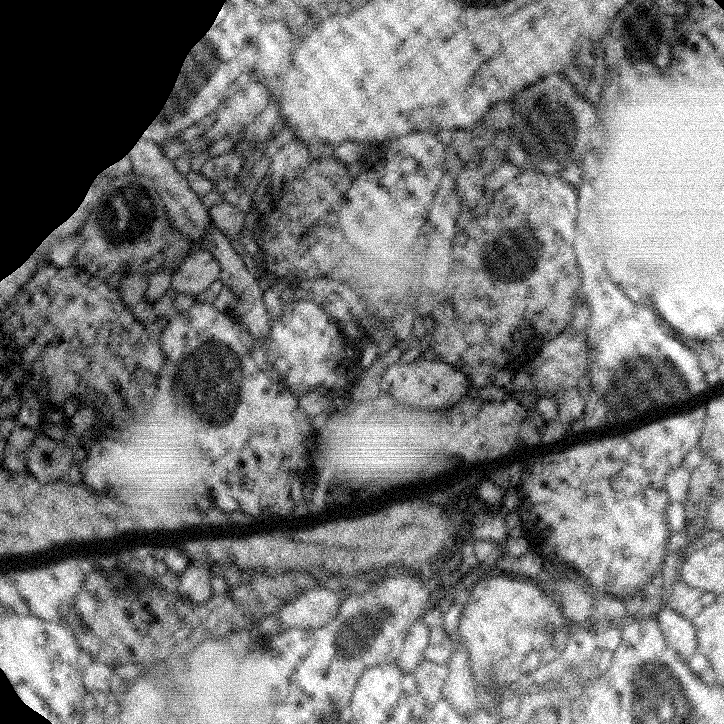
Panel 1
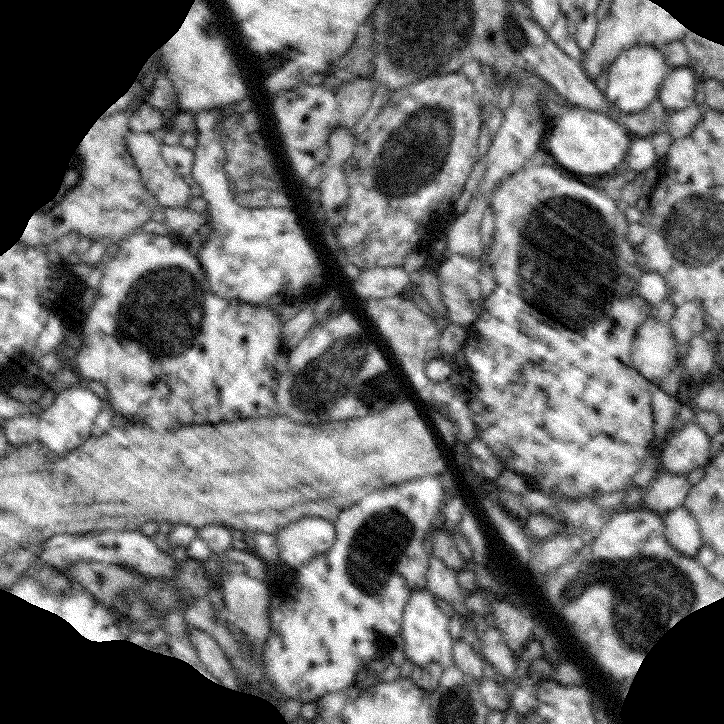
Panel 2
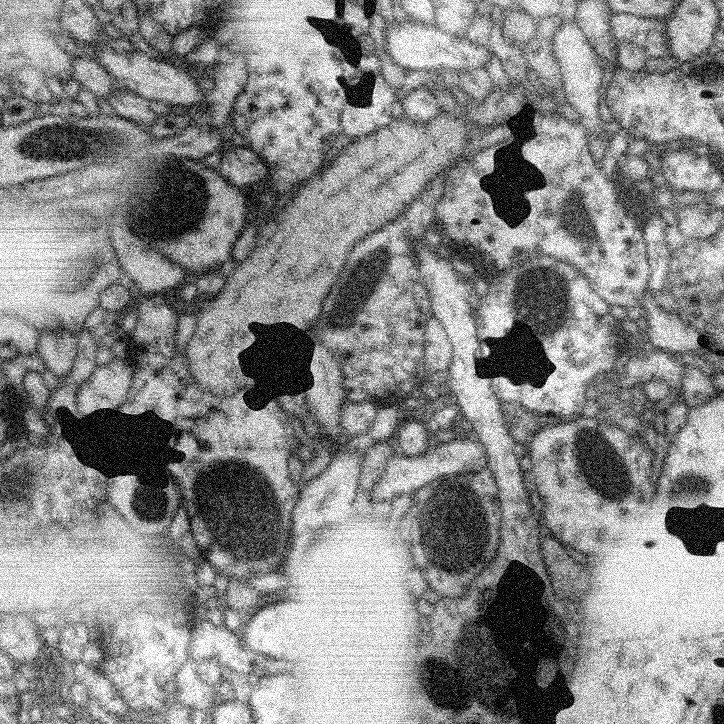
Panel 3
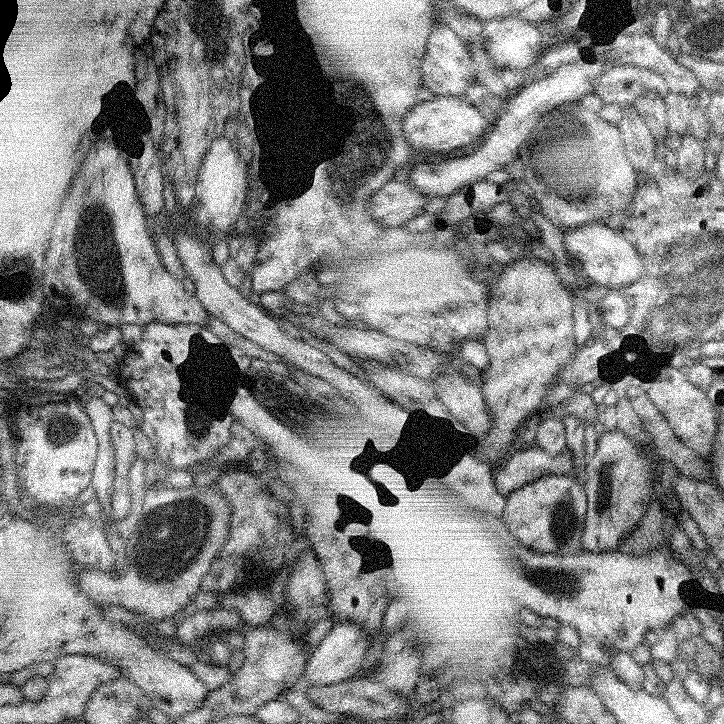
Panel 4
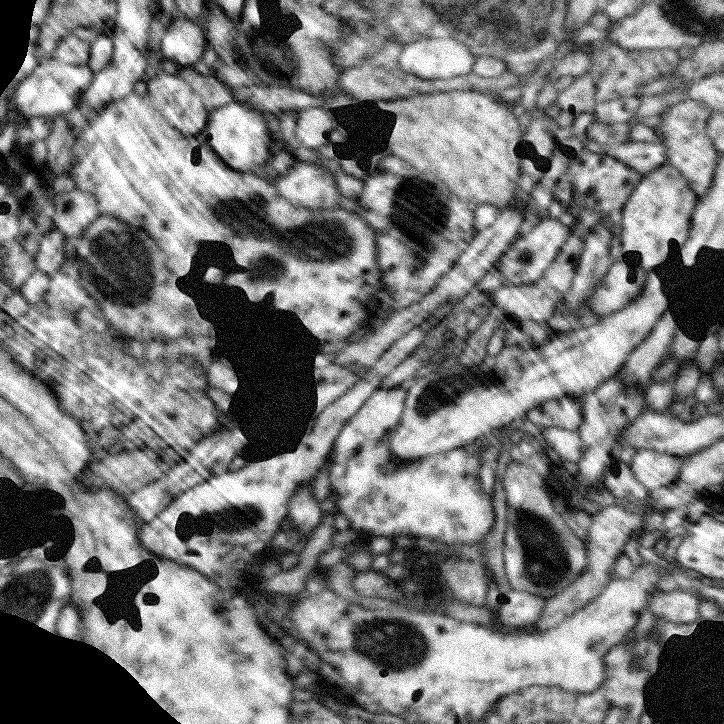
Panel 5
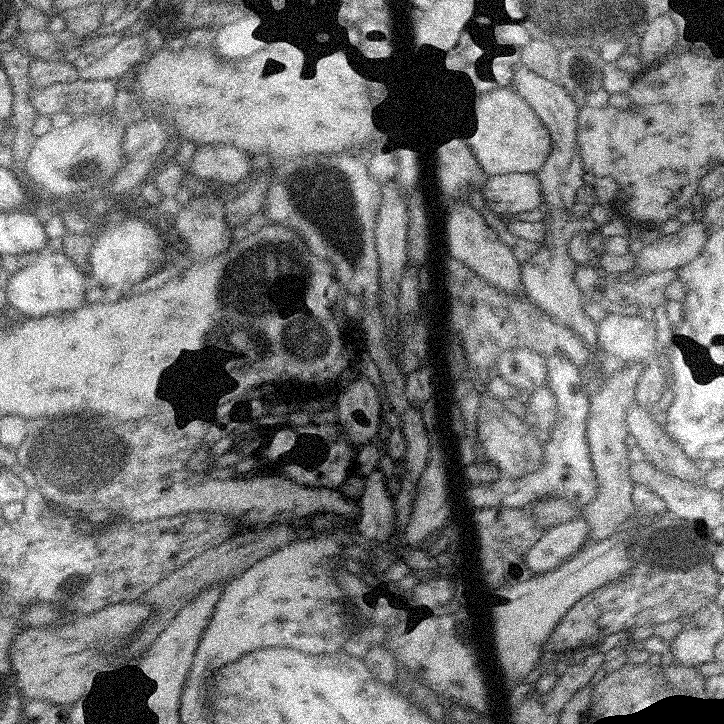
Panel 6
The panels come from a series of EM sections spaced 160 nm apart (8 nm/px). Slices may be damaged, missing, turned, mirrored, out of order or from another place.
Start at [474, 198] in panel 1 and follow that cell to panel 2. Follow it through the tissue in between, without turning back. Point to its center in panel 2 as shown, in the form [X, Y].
[354, 96]

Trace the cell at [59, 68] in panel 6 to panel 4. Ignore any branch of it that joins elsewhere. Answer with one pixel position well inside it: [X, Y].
[620, 83]

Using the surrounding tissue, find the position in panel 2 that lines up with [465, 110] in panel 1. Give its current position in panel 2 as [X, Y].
[342, 38]

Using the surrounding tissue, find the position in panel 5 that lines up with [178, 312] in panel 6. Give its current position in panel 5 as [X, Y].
[256, 210]

